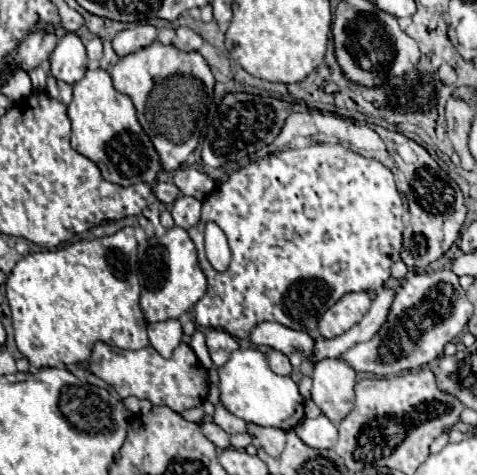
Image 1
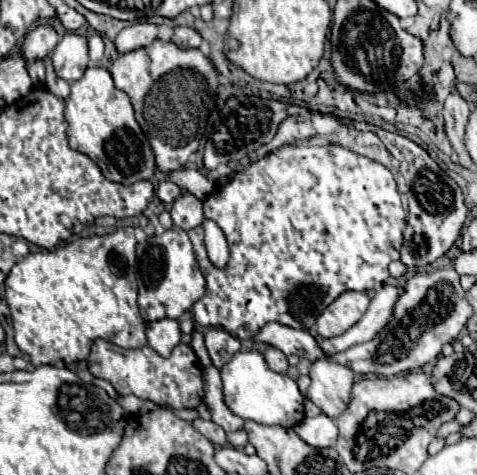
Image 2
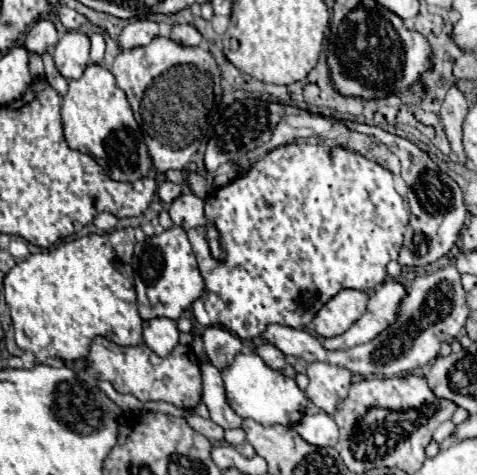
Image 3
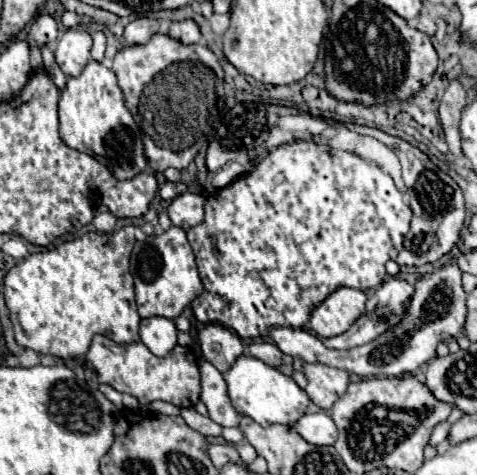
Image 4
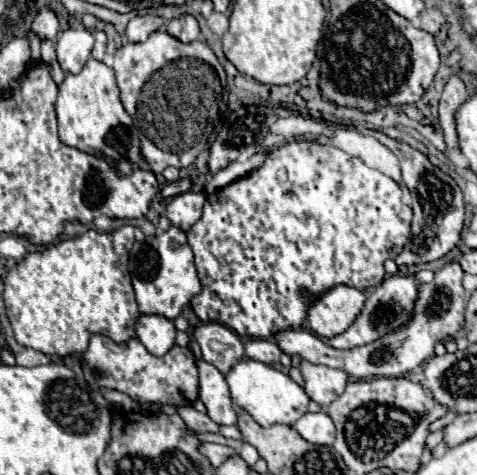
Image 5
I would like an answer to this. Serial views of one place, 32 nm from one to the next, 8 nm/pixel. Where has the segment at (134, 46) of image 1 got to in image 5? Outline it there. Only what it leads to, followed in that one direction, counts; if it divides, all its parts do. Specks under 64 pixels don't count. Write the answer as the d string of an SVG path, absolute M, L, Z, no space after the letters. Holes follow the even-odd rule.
M136 16L126 26L126 40L128 42L144 42L156 30L160 30L162 18L156 16Z

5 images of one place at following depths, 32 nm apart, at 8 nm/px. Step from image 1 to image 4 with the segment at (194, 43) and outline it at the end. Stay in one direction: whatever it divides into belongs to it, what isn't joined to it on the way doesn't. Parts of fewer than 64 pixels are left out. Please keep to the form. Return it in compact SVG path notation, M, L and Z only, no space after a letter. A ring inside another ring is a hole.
M184 20L184 22L172 22L170 24L170 34L174 40L182 42L182 44L196 44L202 40L200 30L196 26L196 22L192 20Z

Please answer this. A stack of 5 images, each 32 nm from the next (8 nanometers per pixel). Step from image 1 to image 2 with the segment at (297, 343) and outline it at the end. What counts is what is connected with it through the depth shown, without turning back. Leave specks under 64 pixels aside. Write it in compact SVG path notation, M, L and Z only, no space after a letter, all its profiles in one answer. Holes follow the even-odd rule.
M278 322L264 324L264 328L260 328L260 332L256 332L254 340L260 342L260 344L278 348L286 356L298 354L298 356L308 358L310 362L324 358L322 350L318 348L316 338L312 338L306 330L294 330L294 328L278 324Z

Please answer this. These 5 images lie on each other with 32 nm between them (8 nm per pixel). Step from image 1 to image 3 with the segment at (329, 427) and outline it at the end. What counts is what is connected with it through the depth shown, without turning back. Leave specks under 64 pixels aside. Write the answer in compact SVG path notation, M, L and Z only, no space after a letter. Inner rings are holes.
M326 412L304 416L298 424L294 424L294 430L312 446L334 446L338 440L336 422Z

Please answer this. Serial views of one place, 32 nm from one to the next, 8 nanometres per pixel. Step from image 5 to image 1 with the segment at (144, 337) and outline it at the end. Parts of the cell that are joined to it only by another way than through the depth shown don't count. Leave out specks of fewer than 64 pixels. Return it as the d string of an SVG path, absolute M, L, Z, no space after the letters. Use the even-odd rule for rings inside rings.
M166 320L166 322L150 324L148 338L150 338L152 348L156 348L164 358L168 358L172 356L172 352L182 340L182 324L180 320Z

